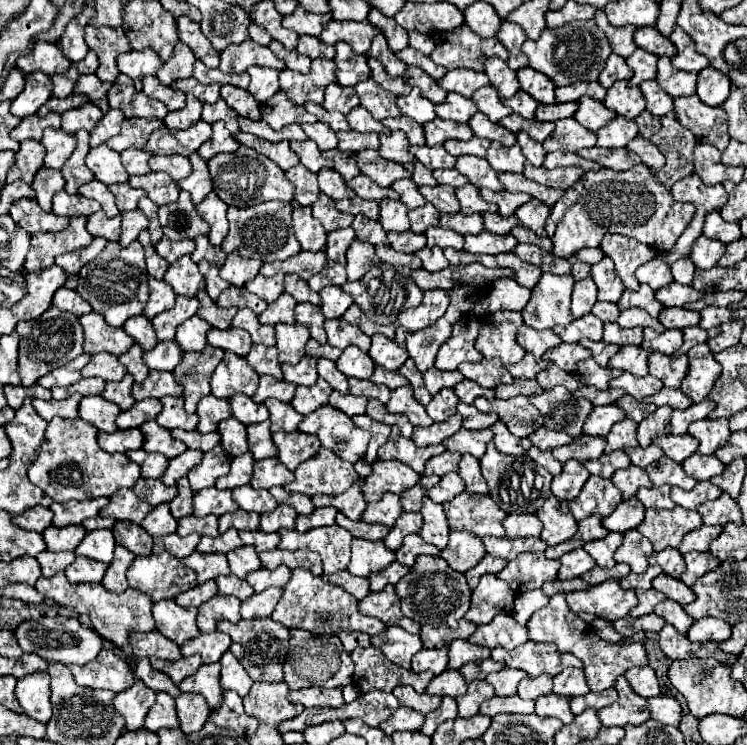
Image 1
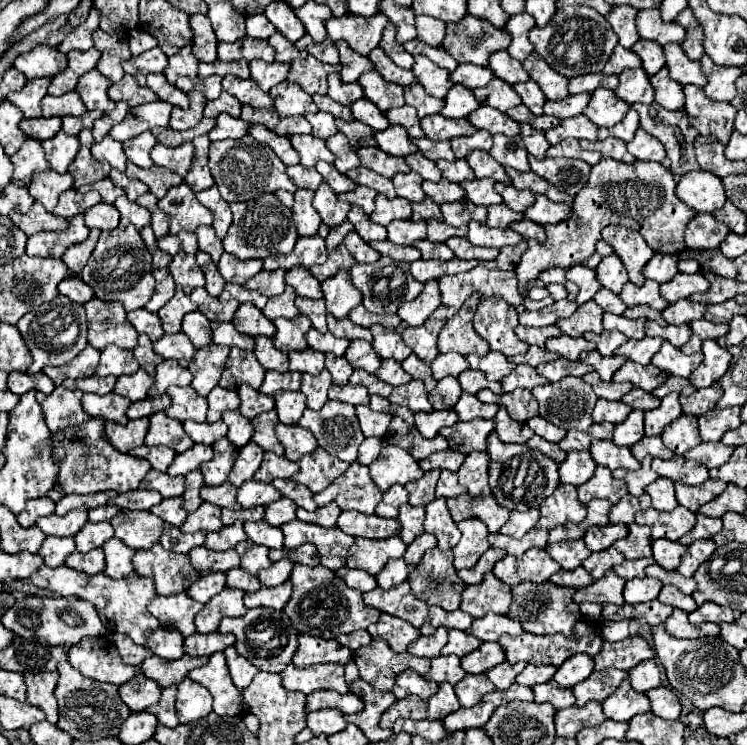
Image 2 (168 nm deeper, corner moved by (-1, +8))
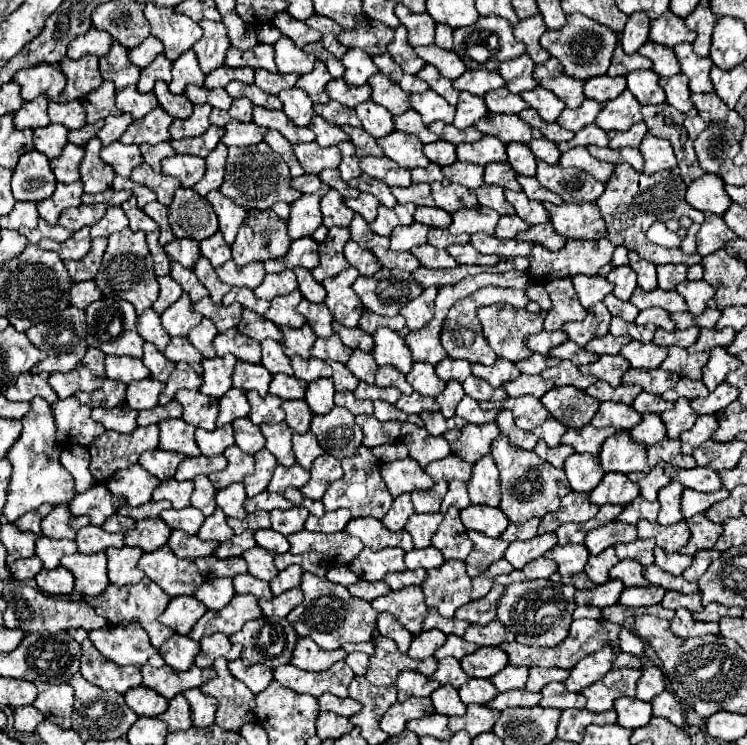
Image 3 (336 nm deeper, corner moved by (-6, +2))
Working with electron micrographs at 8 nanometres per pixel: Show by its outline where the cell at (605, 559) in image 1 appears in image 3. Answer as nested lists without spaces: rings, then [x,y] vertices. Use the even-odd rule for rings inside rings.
[[[612,521],[600,529],[594,529],[586,537],[586,547],[592,555],[600,555],[604,549],[616,543],[630,543],[636,539],[636,527],[620,521]]]

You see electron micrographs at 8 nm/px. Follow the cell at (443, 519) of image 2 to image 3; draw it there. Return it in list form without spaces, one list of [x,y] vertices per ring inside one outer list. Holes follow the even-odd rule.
[[[450,507],[444,513],[444,521],[432,537],[432,545],[444,553],[444,559],[466,559],[472,551],[472,543],[468,541],[466,527],[460,521],[460,511]]]

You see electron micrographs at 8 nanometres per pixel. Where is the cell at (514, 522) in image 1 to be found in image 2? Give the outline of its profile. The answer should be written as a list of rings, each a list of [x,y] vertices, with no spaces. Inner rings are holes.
[[[527,509],[527,511],[511,511],[507,523],[501,527],[503,535],[509,537],[523,537],[527,531],[535,527],[539,521],[539,509]]]

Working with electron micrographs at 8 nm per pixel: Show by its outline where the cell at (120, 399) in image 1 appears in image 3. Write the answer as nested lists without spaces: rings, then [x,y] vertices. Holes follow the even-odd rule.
[[[142,379],[128,385],[126,403],[130,405],[130,409],[136,409],[136,411],[152,409],[158,405],[158,395],[162,391],[164,391],[164,383],[156,379]]]

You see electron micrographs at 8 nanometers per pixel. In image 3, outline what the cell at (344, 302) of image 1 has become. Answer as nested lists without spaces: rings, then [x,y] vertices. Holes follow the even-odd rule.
[[[348,267],[346,271],[338,273],[336,277],[330,277],[328,281],[324,281],[324,289],[326,289],[326,305],[334,317],[334,321],[346,325],[346,327],[356,327],[358,319],[364,311],[364,307],[360,305],[360,299],[356,297],[352,283],[358,277],[358,269],[356,267]]]

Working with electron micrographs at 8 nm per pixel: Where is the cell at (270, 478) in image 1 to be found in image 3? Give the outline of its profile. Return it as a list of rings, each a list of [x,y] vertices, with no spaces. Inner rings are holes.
[[[294,463],[292,467],[284,467],[284,465],[276,465],[274,475],[270,479],[268,491],[274,493],[284,493],[286,487],[296,487],[300,489],[302,485],[306,485],[310,479],[310,473],[306,469],[302,469],[298,463]]]

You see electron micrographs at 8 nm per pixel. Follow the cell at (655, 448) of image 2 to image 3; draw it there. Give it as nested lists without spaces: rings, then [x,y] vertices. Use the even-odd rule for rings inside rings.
[[[662,439],[660,443],[648,447],[648,465],[654,467],[660,461],[680,469],[692,469],[696,465],[696,461],[692,461],[692,455],[680,453],[680,439]]]

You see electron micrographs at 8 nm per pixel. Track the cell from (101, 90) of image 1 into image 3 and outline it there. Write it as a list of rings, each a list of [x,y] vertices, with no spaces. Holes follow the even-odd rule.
[[[102,81],[102,85],[98,89],[94,89],[92,93],[88,93],[82,99],[82,105],[86,109],[86,119],[88,123],[96,123],[98,119],[106,119],[114,113],[118,113],[116,103],[114,103],[114,91],[116,87],[112,85],[112,81]]]

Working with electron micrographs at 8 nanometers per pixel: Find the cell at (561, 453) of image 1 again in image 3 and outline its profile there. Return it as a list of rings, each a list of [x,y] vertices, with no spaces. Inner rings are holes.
[[[586,425],[582,431],[572,431],[568,429],[566,435],[562,437],[564,445],[574,447],[576,453],[590,453],[590,455],[598,455],[600,453],[600,445],[610,437],[618,433],[614,427],[606,427],[606,429],[596,429],[592,425]]]

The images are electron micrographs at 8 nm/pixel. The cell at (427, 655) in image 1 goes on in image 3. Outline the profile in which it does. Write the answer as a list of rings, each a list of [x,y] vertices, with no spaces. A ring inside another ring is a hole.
[[[432,629],[432,631],[422,631],[420,635],[414,637],[410,649],[408,649],[408,655],[414,657],[414,659],[428,659],[428,657],[434,657],[436,649],[440,649],[442,645],[446,643],[446,635],[438,629]]]

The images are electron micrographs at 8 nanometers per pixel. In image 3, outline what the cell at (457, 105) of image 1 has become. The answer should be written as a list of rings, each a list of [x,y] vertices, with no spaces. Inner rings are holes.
[[[460,93],[460,101],[456,105],[456,117],[454,117],[454,127],[458,129],[464,129],[464,127],[470,127],[474,125],[480,117],[484,117],[488,113],[486,109],[486,103],[482,97],[478,95],[472,95],[472,93]]]

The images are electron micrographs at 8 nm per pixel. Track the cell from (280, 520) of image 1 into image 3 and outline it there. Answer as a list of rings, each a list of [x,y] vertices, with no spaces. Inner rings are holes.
[[[302,505],[300,507],[292,507],[292,509],[270,511],[272,529],[282,533],[282,535],[290,535],[290,533],[302,531],[306,517],[308,517],[308,509],[304,509]]]

